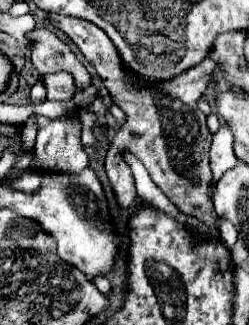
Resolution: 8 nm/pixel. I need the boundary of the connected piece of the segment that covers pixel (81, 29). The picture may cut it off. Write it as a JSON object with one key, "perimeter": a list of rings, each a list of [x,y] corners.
{"perimeter":[[[66,16],[66,34],[72,38],[72,42],[76,42],[84,58],[98,72],[104,88],[110,94],[110,100],[126,112],[126,122],[120,128],[120,132],[114,136],[112,146],[104,158],[104,168],[120,210],[130,210],[138,202],[132,172],[126,166],[126,162],[122,162],[122,158],[118,156],[118,150],[128,148],[144,162],[154,184],[180,208],[180,212],[200,220],[210,230],[218,230],[220,216],[212,206],[212,194],[210,194],[212,132],[206,126],[206,114],[196,106],[196,102],[202,98],[208,86],[210,74],[214,72],[216,62],[206,58],[196,68],[190,68],[188,72],[184,72],[184,76],[170,80],[170,84],[152,88],[152,92],[136,94],[134,88],[128,88],[128,84],[122,82],[124,72],[120,72],[120,56],[114,44],[110,42],[110,38],[100,28],[96,28],[92,22]]]}

